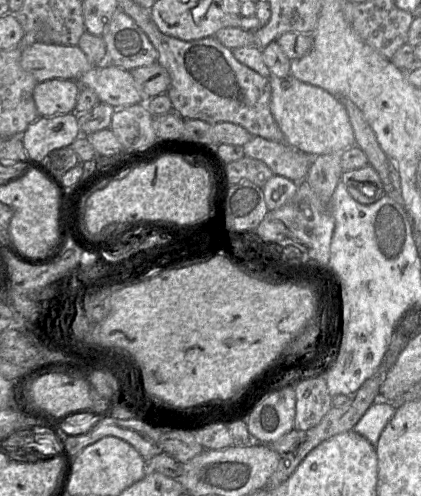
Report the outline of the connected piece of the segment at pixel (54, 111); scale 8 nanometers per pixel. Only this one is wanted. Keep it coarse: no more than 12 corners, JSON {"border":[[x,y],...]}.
{"border":[[70,79],[39,82],[39,116],[75,112],[81,85]]}

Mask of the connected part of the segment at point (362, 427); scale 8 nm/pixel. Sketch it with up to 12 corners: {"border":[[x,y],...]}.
{"border":[[378,400],[353,431],[375,448],[383,429],[394,416],[395,404]]}

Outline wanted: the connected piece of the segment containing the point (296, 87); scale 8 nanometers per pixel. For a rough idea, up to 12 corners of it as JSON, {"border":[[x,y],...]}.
{"border":[[270,76],[285,143],[309,156],[355,145],[338,97]]}

